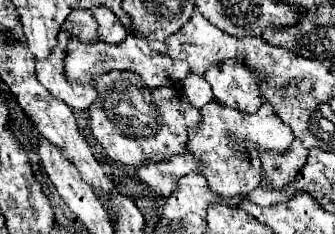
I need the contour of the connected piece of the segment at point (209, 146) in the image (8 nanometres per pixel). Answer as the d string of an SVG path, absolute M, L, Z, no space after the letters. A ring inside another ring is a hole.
M210 102L200 108L200 114L200 126L188 130L188 156L200 162L200 174L208 180L210 190L224 198L250 194L260 186L260 160L256 148L284 152L294 140L292 130L280 122L268 102L262 102L260 110L254 114L244 114L224 104ZM234 144L238 144L238 156L232 154Z

